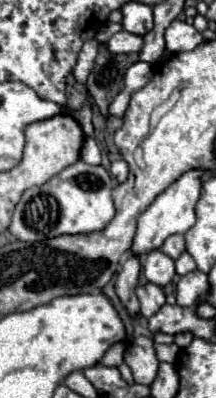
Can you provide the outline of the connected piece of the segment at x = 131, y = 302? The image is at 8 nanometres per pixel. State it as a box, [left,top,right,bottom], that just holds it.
[116,255,140,315]

